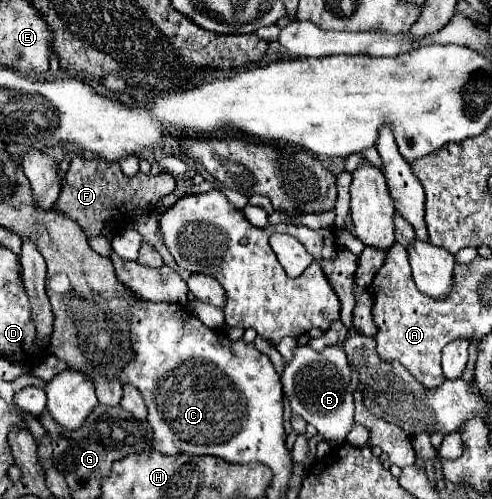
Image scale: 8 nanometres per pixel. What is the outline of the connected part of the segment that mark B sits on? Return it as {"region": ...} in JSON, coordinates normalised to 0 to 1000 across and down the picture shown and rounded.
{"region":[[[602,693],[593,721],[573,745],[573,782],[593,826],[642,854],[646,870],[671,894],[695,890],[720,854],[720,794],[711,758],[715,741],[691,693],[663,693],[650,705],[634,701],[630,693]]]}

